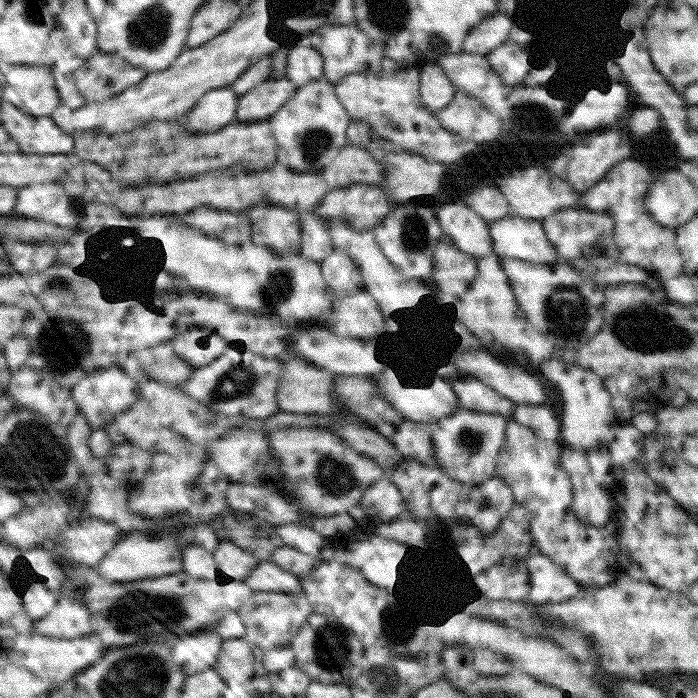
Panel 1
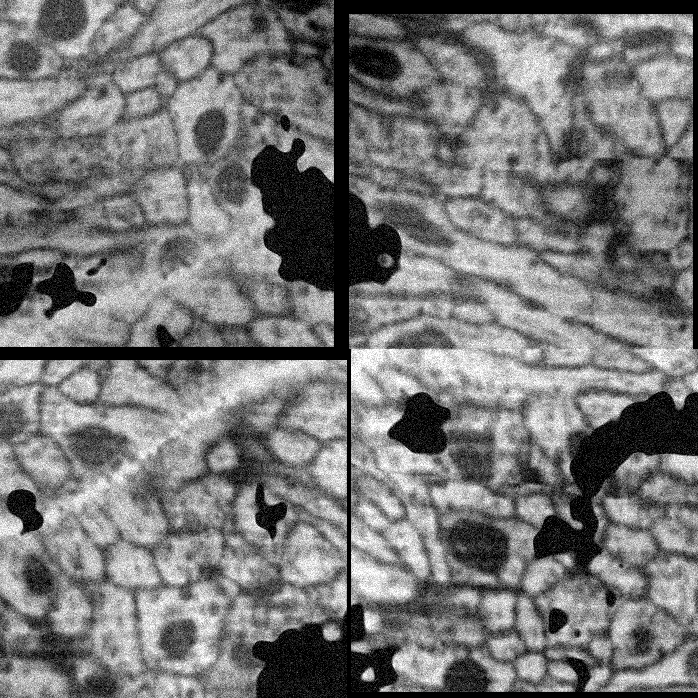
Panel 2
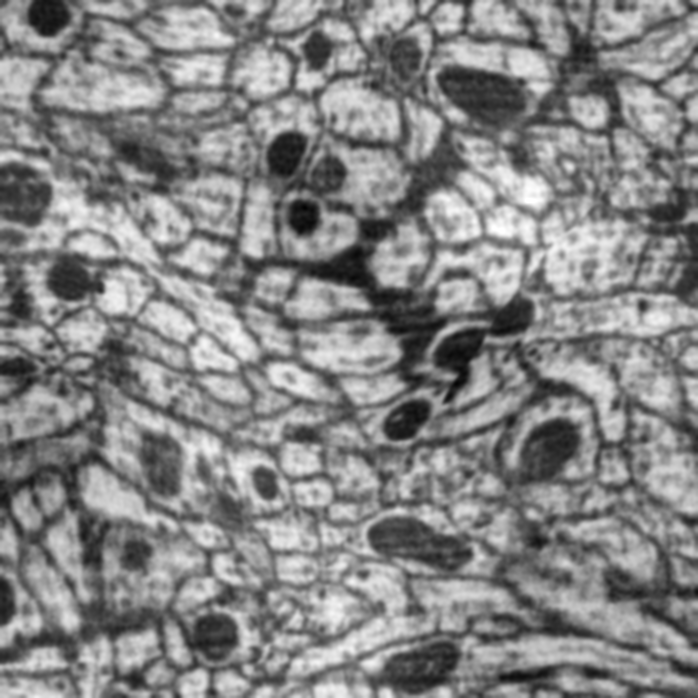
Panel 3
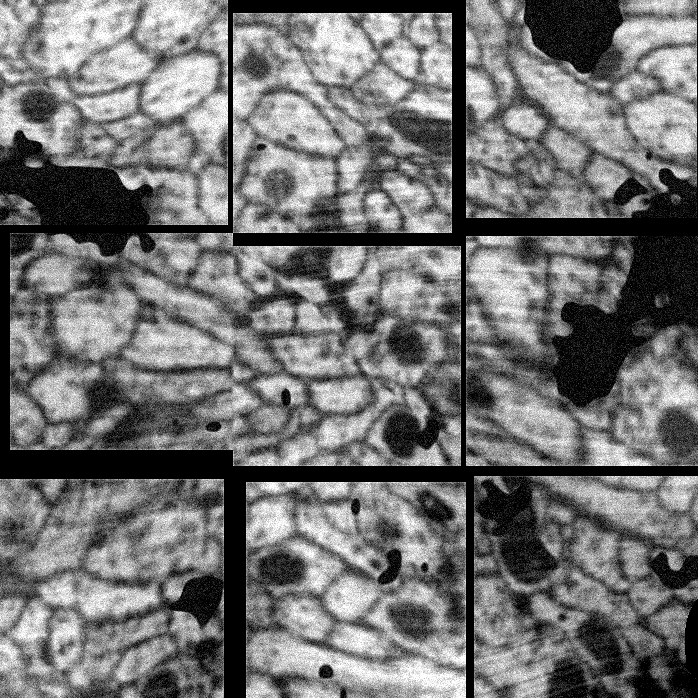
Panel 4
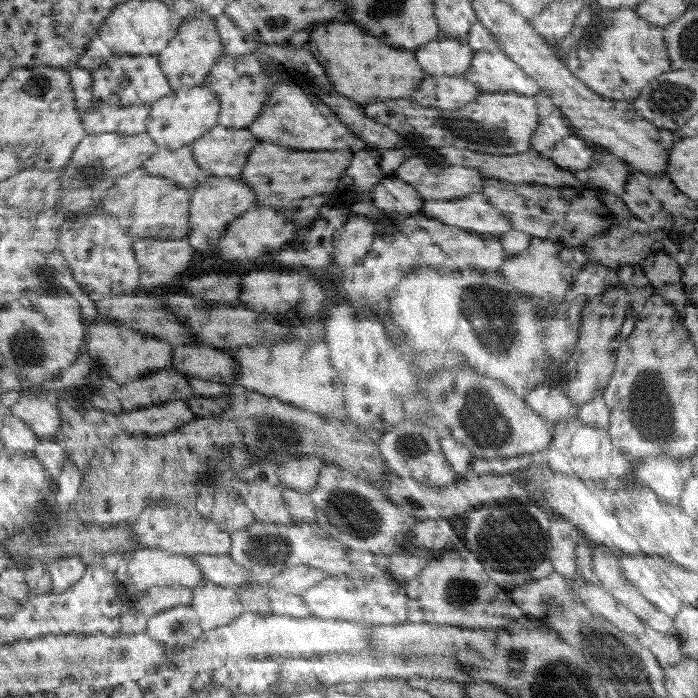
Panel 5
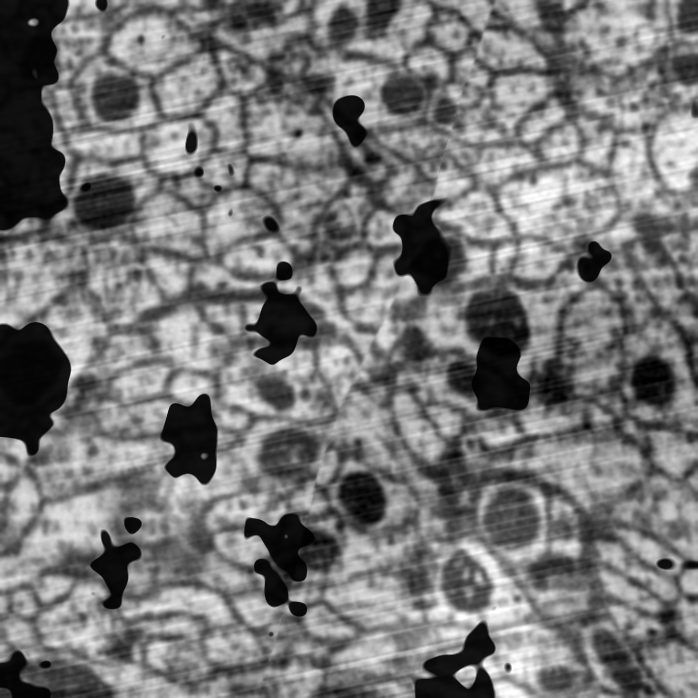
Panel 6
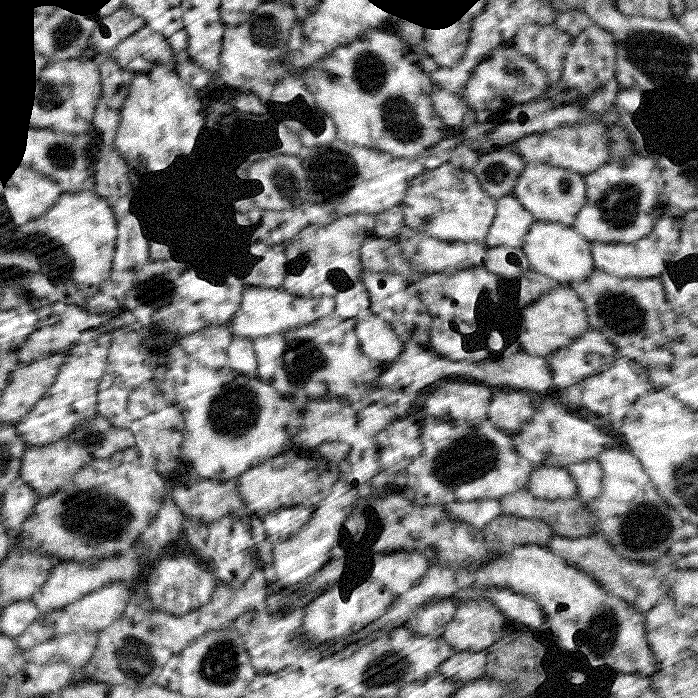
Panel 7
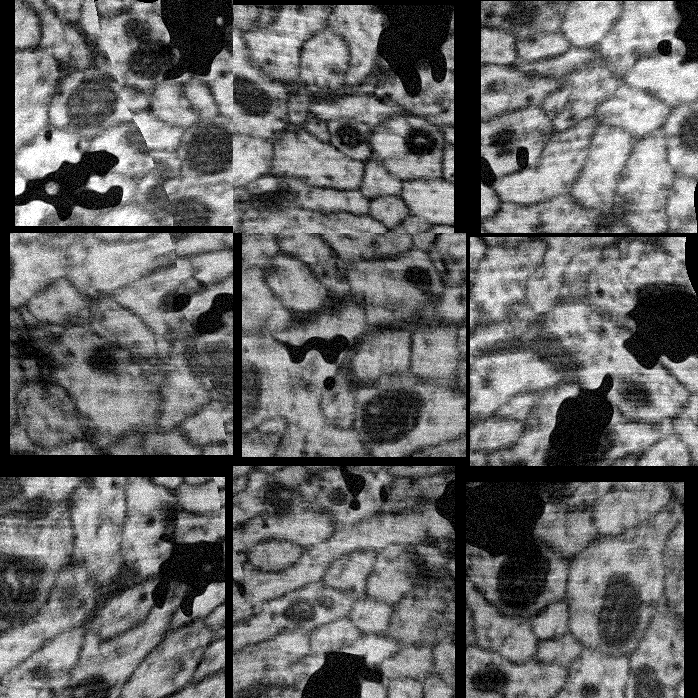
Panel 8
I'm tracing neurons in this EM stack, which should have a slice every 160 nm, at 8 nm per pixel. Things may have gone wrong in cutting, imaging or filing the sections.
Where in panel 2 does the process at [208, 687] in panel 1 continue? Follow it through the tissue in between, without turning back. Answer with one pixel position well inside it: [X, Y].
[507, 647]

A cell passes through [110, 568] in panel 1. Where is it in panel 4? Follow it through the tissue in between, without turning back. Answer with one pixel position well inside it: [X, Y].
[96, 600]

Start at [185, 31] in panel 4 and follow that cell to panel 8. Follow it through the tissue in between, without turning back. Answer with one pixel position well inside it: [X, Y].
[406, 147]

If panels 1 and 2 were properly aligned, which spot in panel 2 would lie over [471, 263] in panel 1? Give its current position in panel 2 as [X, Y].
[95, 595]

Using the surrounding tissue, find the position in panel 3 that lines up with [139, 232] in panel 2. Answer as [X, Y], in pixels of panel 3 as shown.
[195, 234]

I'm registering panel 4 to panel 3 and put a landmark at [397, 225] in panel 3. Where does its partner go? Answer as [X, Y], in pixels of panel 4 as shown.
[340, 222]

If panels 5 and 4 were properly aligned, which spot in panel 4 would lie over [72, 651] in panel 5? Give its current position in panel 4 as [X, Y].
[44, 695]

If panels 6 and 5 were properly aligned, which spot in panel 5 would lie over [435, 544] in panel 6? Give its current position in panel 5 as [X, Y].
[429, 565]

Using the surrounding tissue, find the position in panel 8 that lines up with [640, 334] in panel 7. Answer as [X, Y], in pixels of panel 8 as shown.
[527, 248]

